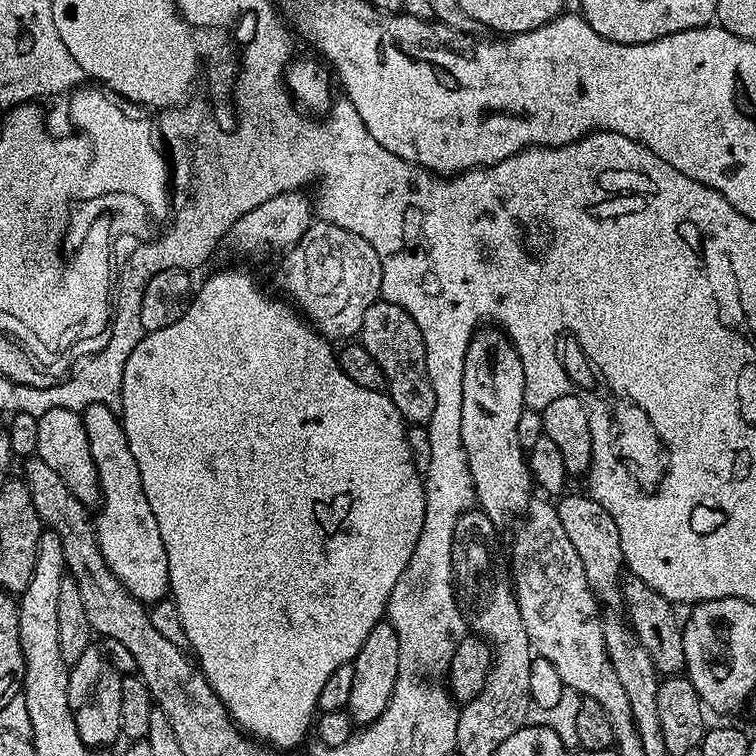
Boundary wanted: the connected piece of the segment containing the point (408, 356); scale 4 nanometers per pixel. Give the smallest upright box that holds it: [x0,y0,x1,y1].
[358,298,434,425]

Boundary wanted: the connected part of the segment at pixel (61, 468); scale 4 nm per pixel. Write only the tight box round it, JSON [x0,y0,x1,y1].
[37,407,100,507]

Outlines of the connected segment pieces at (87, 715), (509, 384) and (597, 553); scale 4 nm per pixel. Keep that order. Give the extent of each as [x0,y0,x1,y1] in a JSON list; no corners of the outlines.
[[68,646,122,750],[460,327,534,526],[556,495,626,605]]

